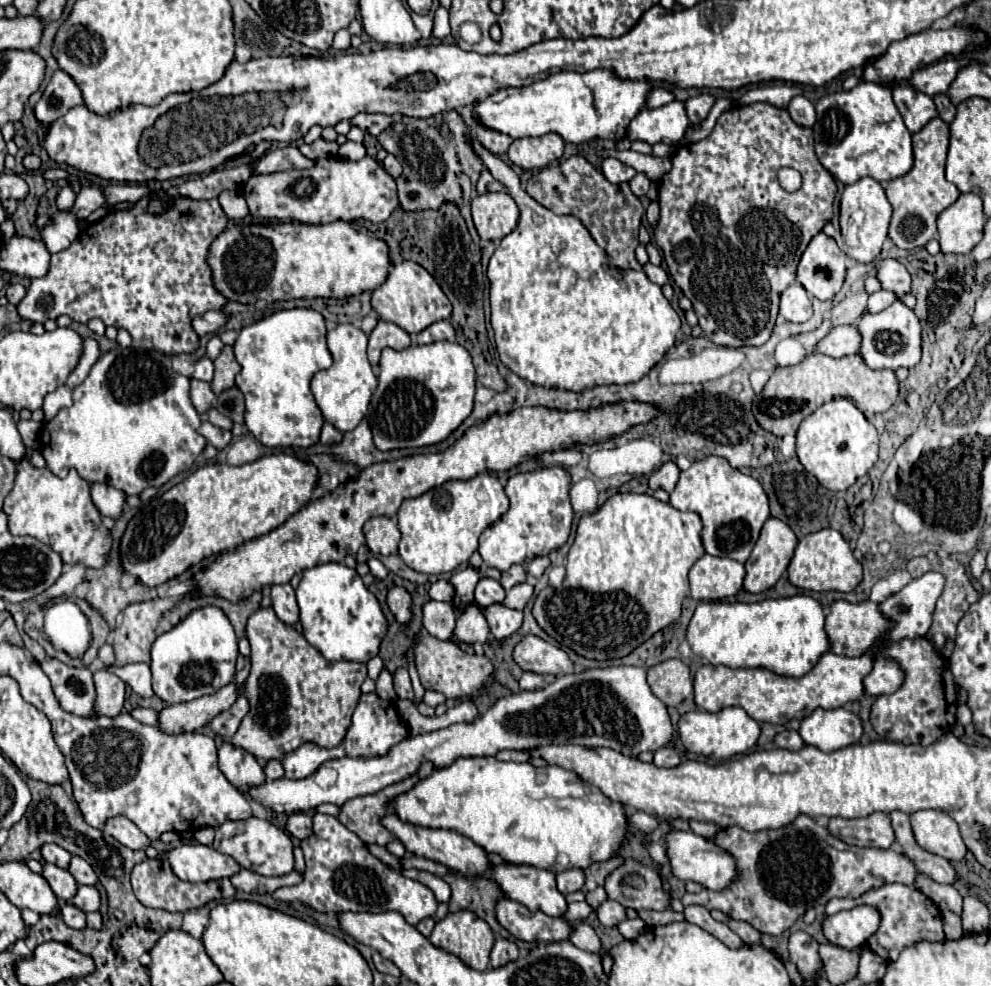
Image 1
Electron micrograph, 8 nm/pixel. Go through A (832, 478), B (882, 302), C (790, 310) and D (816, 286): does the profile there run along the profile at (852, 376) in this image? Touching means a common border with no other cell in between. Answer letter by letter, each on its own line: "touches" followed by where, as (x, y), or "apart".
A: touches (825, 403)
B: apart
C: apart
D: apart

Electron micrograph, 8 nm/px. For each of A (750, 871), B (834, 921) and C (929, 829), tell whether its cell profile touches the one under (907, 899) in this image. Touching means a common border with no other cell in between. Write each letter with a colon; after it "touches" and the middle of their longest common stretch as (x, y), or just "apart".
A: touches (867, 891)
B: touches (861, 905)
C: apart

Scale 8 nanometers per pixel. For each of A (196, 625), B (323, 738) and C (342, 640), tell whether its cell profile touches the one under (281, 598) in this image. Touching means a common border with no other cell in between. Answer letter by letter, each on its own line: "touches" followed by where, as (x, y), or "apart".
A: apart
B: touches (279, 617)
C: touches (297, 604)

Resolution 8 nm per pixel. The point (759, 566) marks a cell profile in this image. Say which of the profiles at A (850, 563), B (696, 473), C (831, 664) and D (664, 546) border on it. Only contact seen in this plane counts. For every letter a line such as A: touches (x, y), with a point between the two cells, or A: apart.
A: touches (792, 555)
B: touches (756, 540)
C: apart
D: apart

